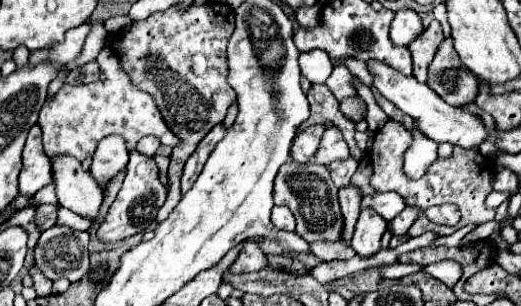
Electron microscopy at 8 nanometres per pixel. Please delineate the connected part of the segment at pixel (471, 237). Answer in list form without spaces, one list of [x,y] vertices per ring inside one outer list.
[[[490,221],[490,223],[484,223],[484,225],[478,225],[472,233],[468,233],[462,241],[460,241],[460,245],[466,245],[466,243],[472,243],[472,241],[478,241],[478,239],[488,239],[490,237],[490,233],[492,231],[498,231],[500,229],[500,225],[496,223],[496,221]]]

